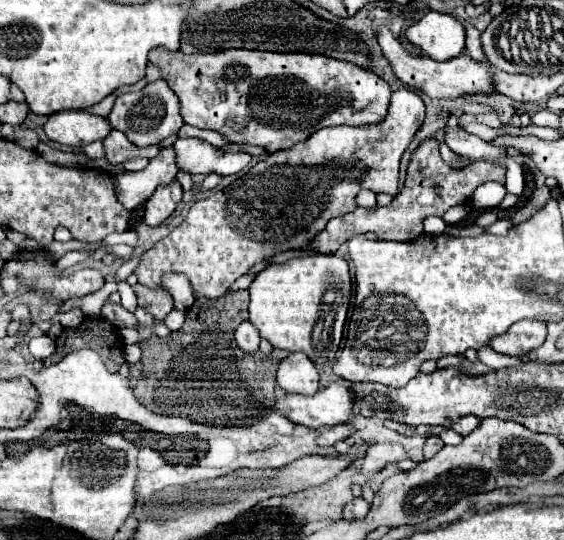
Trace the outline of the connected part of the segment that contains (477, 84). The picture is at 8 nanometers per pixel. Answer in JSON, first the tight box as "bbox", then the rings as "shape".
{"bbox":[377,27,495,99],"shape":[[[381,27],[377,33],[377,41],[383,49],[383,55],[389,59],[389,63],[393,65],[395,75],[407,83],[409,87],[415,87],[419,91],[423,91],[429,97],[437,97],[437,99],[457,99],[463,95],[473,95],[473,93],[495,93],[493,89],[493,79],[489,75],[489,71],[485,69],[485,65],[473,61],[471,57],[455,57],[449,61],[433,61],[429,57],[411,57],[405,53],[403,45],[389,33],[387,27]]]}

